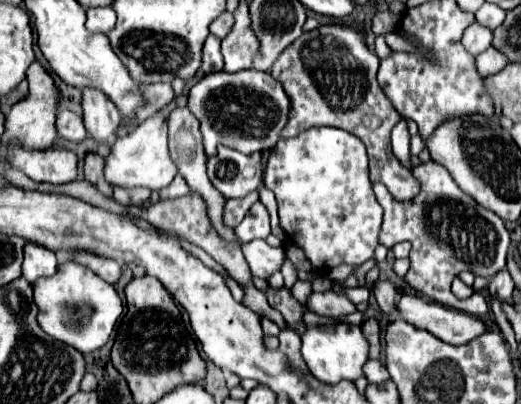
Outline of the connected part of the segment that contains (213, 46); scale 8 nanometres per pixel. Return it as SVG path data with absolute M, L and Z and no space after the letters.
M211 34L207 38L207 42L205 42L205 46L203 46L203 66L201 66L201 72L203 74L213 74L213 72L221 72L221 70L223 70L221 40Z

